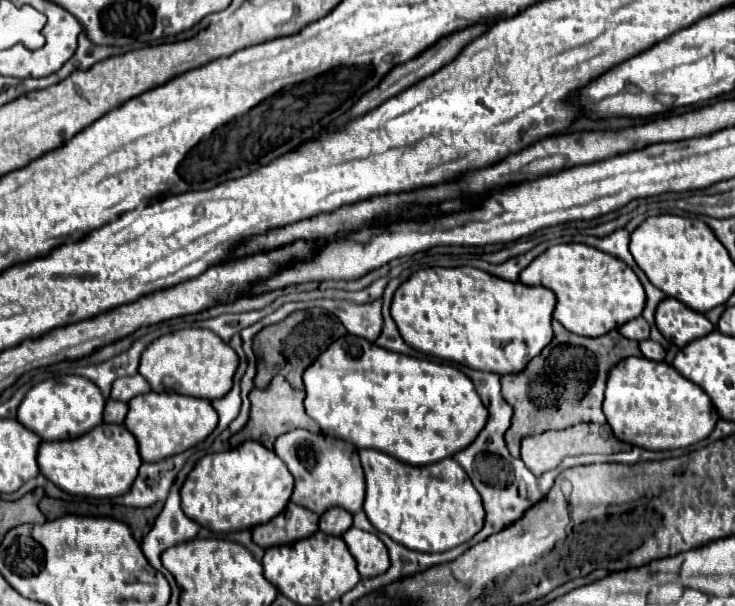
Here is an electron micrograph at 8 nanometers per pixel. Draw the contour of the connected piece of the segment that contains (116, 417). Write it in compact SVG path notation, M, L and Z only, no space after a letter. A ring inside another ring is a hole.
M107 400L105 410L103 410L103 422L109 424L123 424L125 416L127 416L127 404L119 402L119 400Z

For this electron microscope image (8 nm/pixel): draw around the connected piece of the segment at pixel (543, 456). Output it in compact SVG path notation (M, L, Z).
M577 424L565 430L547 430L543 434L535 434L535 436L527 436L521 442L521 460L525 462L525 466L535 474L543 474L545 470L557 468L561 464L563 458L567 456L577 456L577 454L613 454L613 452L629 452L633 446L627 442L621 442L613 436L611 428L605 426L597 426L597 424Z

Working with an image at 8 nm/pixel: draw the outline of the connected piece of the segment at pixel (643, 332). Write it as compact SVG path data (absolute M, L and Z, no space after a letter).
M643 316L631 320L631 322L625 322L619 332L625 336L625 338L631 338L631 340L645 340L649 338L649 324L645 322Z

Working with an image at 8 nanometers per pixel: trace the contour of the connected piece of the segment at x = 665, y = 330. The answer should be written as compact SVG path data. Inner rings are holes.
M665 298L655 312L655 322L659 332L679 348L707 336L713 330L713 324L701 314L687 308L683 302L675 298Z

